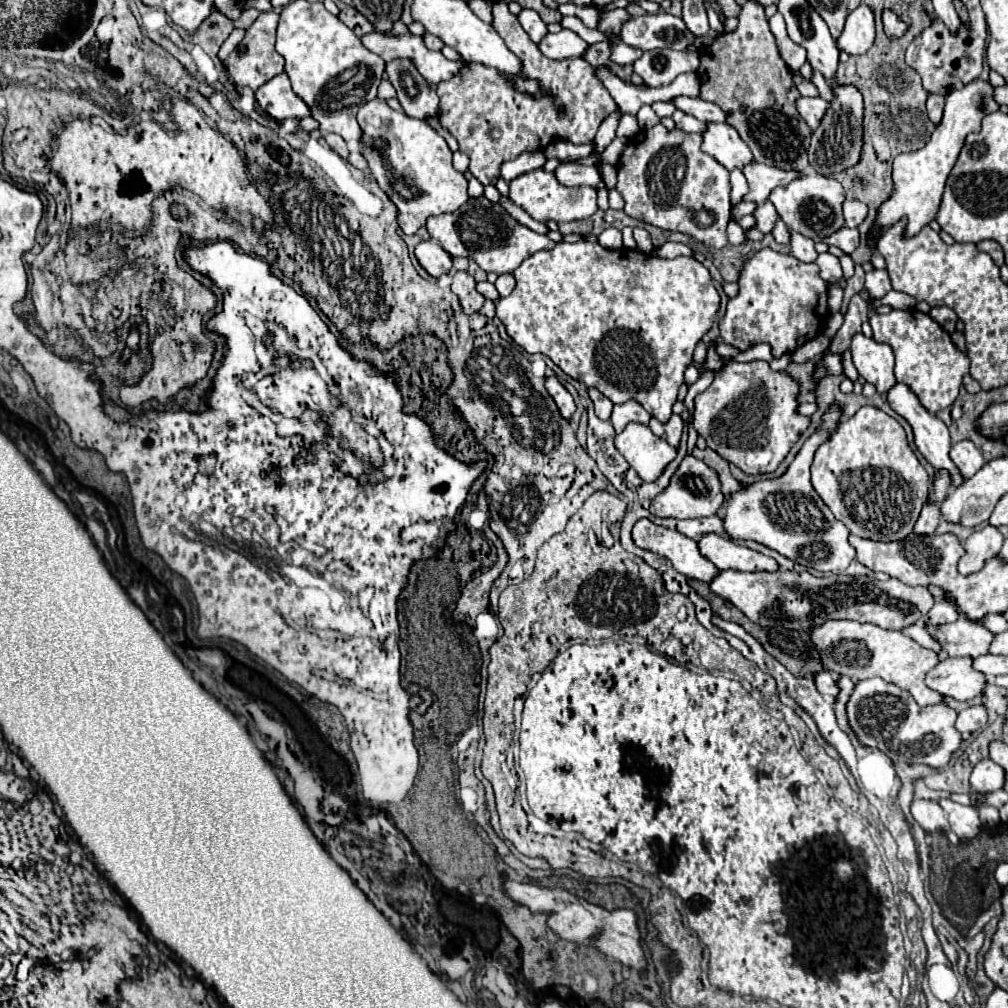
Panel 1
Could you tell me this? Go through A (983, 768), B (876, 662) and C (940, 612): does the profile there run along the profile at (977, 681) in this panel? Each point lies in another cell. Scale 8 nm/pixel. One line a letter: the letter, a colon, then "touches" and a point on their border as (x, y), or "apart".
A: apart
B: touches (929, 687)
C: apart

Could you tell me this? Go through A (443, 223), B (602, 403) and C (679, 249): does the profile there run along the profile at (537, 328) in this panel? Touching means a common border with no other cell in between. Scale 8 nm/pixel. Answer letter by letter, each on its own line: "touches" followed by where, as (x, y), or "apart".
A: touches (532, 254)
B: touches (602, 393)
C: touches (672, 258)

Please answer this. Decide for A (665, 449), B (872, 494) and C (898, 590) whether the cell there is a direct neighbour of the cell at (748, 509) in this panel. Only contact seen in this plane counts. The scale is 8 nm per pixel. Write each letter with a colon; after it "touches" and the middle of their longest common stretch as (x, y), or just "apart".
A: apart
B: touches (818, 493)
C: touches (824, 573)

